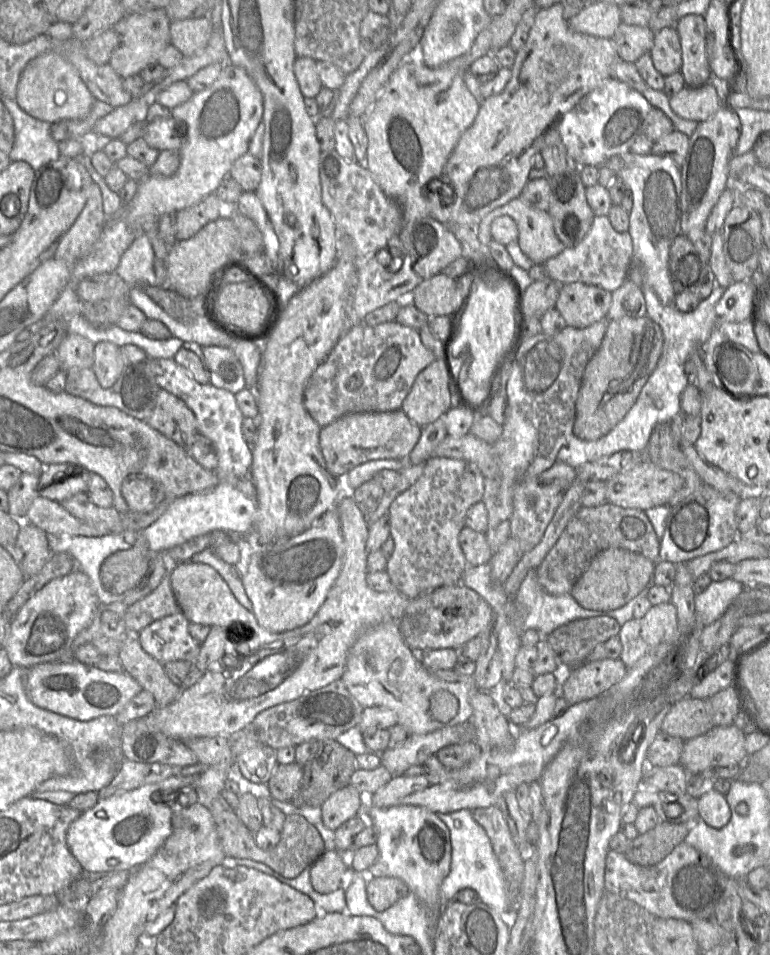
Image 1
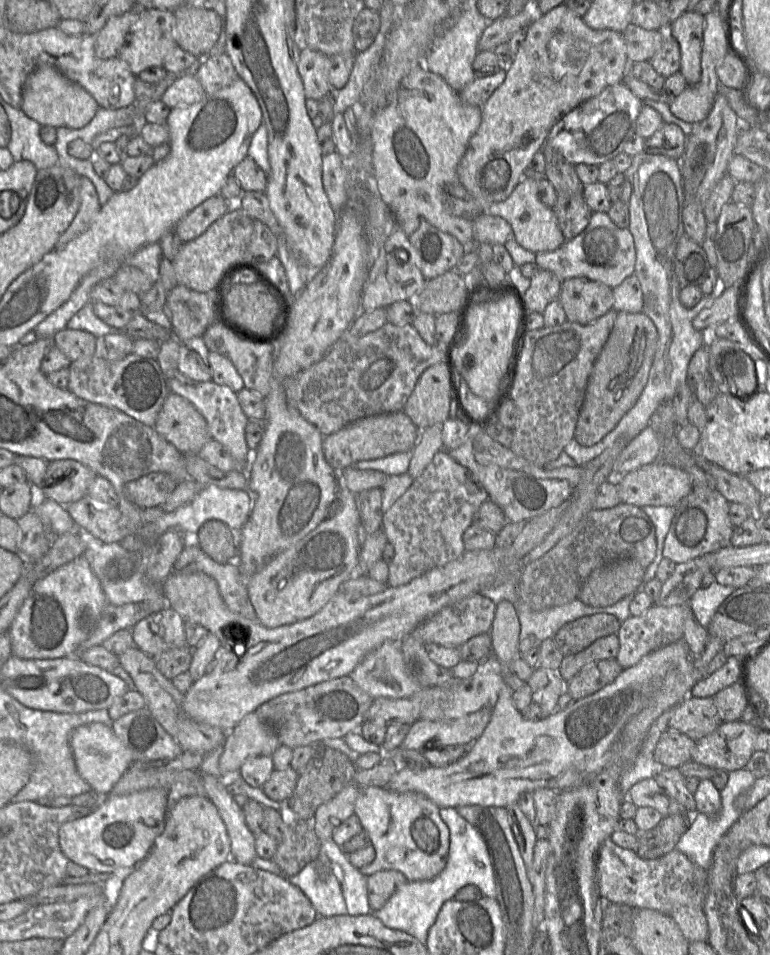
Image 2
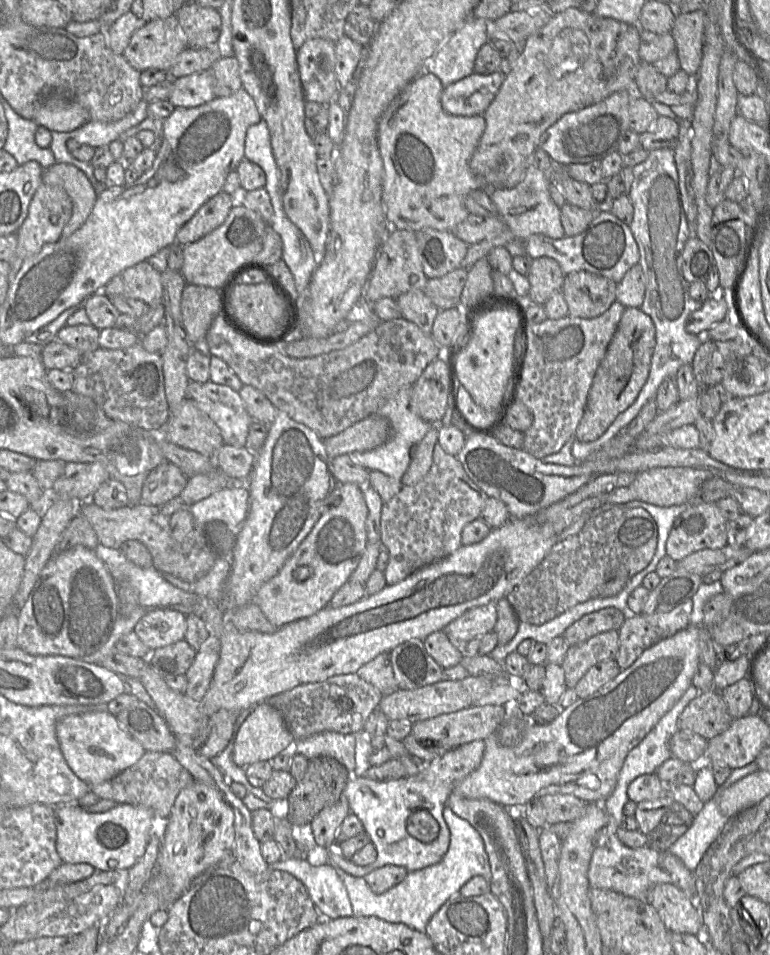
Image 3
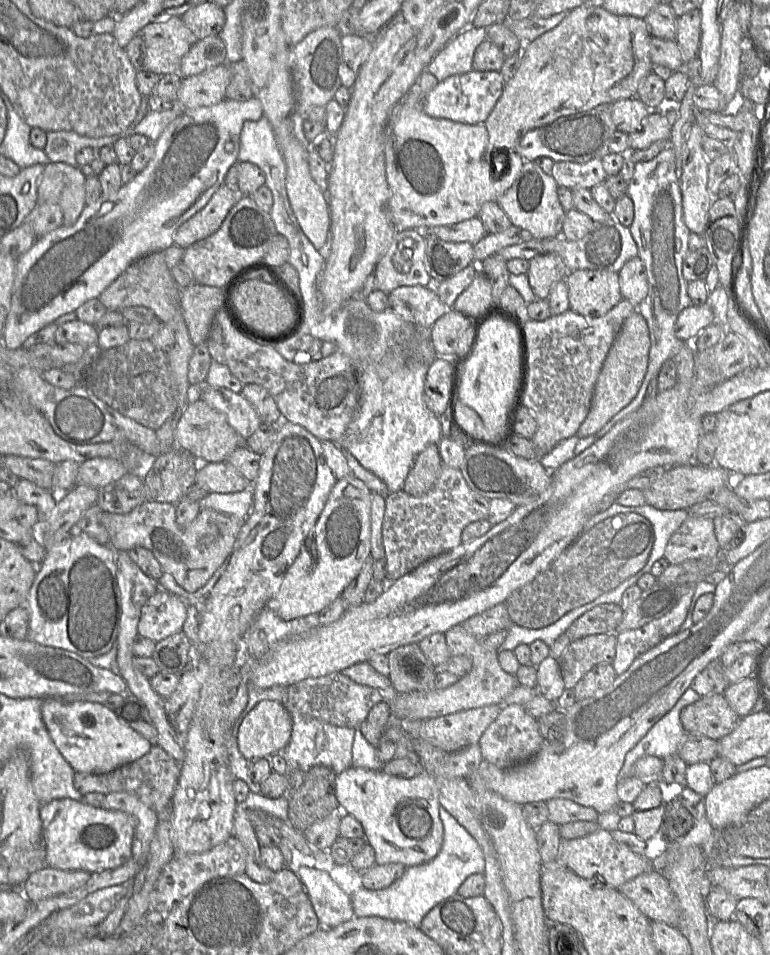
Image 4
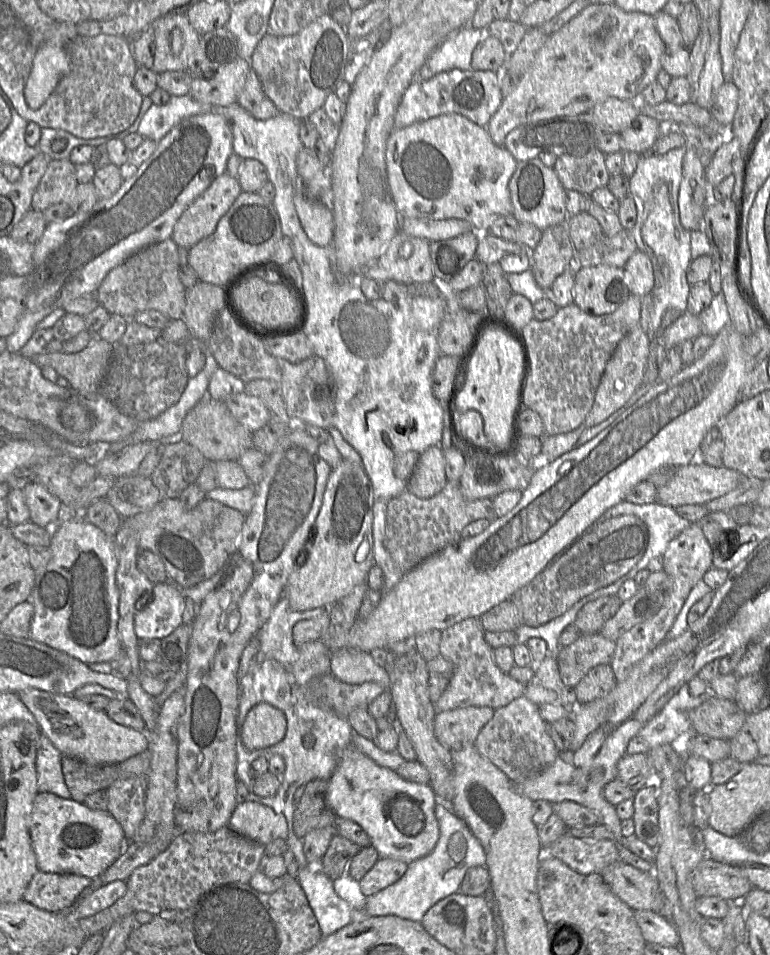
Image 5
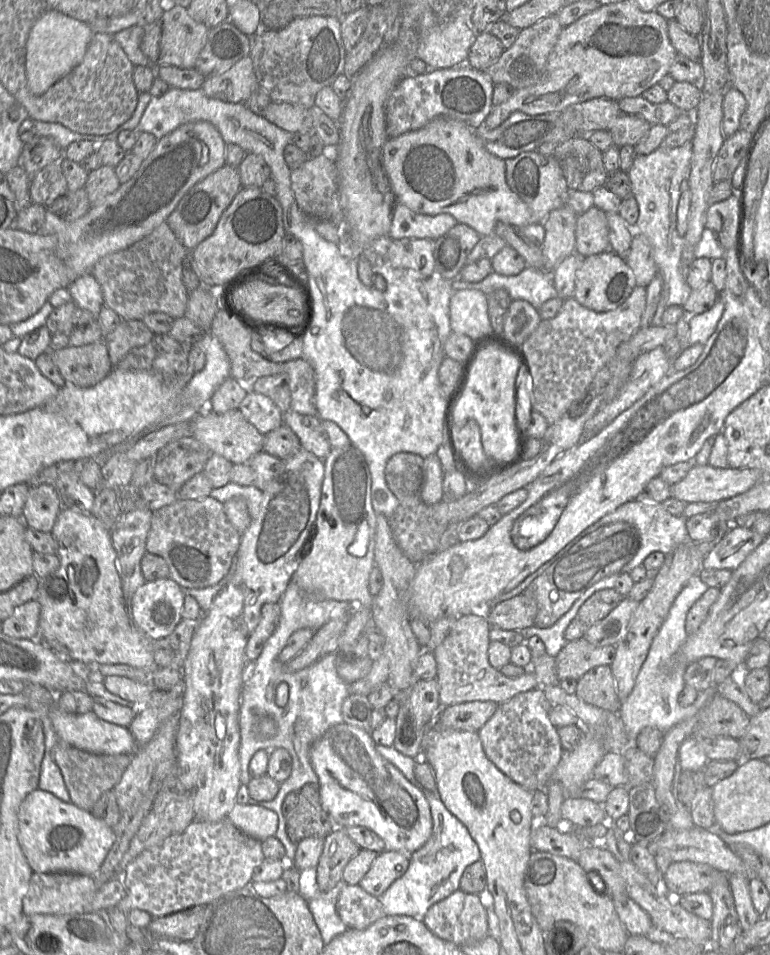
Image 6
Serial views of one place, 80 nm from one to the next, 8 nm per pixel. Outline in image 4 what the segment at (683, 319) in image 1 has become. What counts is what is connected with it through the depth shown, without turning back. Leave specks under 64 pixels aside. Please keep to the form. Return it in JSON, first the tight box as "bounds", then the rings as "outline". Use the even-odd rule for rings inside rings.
{"bounds":[574,147,706,455],"outline":[[[672,147],[666,148],[650,161],[635,164],[633,177],[628,182],[627,194],[634,204],[634,219],[629,228],[638,247],[638,256],[645,265],[648,280],[648,293],[637,306],[637,310],[646,320],[649,330],[649,361],[636,396],[599,431],[580,438],[574,449],[575,455],[591,446],[616,423],[643,404],[650,381],[657,377],[662,364],[668,359],[673,359],[686,343],[675,335],[675,322],[678,315],[691,305],[687,291],[688,282],[683,276],[683,262],[688,249],[697,250],[706,246],[705,235],[691,232],[684,222],[682,193],[676,171],[676,155]]]}

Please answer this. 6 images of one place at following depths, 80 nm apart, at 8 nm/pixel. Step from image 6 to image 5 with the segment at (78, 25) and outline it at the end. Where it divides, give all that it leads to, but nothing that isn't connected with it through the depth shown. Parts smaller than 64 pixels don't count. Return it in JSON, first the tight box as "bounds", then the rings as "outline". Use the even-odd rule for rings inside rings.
{"bounds":[24,22,78,108],"outline":[[[56,22],[51,36],[37,50],[24,88],[27,104],[39,108],[69,71],[66,43],[78,35],[76,24]]]}

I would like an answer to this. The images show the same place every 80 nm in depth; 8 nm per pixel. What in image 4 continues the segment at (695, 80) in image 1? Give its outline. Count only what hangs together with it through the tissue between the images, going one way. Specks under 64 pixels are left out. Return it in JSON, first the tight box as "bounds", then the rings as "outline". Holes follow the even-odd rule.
{"bounds":[677,9,701,63],"outline":[[[693,9],[680,17],[677,17],[678,43],[684,63],[688,63],[698,56],[701,38],[701,10]]]}

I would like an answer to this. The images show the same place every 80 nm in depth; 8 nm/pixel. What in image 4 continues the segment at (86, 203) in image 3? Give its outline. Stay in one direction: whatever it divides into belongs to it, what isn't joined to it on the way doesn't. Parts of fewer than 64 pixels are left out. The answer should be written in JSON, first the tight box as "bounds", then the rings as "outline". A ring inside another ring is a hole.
{"bounds":[37,162,86,226],"outline":[[[64,162],[45,165],[37,191],[37,204],[57,204],[63,212],[63,226],[73,225],[83,211],[86,176],[79,167]]]}

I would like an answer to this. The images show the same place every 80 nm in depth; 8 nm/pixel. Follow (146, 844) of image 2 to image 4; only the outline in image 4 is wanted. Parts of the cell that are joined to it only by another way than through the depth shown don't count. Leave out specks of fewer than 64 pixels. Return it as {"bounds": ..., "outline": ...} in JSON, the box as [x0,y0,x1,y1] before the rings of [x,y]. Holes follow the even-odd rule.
{"bounds":[39,798,133,873],"outline":[[[66,798],[42,804],[39,816],[46,864],[51,868],[96,873],[118,867],[132,857],[133,824],[122,811],[96,808],[81,800]]]}

